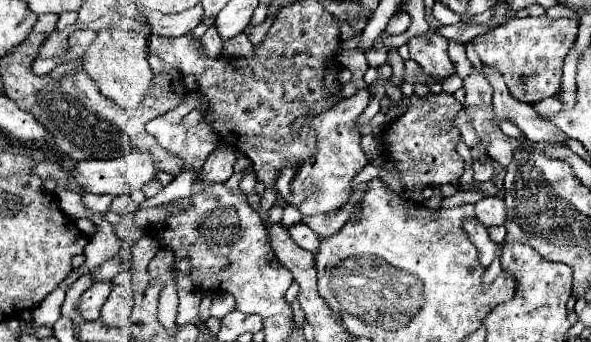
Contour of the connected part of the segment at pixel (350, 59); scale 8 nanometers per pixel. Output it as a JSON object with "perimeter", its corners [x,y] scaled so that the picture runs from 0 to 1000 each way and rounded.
{"perimeter":[[[582,143],[582,149],[572,155],[572,178],[575,178],[579,196],[585,196],[585,202],[596,208],[596,243],[606,260],[619,254],[616,237],[613,237],[613,225],[616,225],[616,213],[623,202],[623,184],[619,184],[619,167],[616,167],[613,149],[606,149],[606,143]]]}

